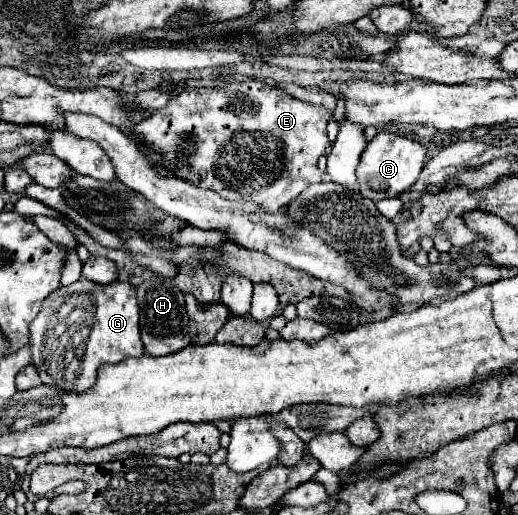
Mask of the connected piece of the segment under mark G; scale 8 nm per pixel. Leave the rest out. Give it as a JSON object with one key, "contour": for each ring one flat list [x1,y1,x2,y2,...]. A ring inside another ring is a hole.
{"contour":[[80,279,72,285,58,287,44,299,40,313,30,323,32,363,42,383,66,393,86,393,96,385,100,365,142,357,144,347,138,319,136,289,126,281,98,285]]}

